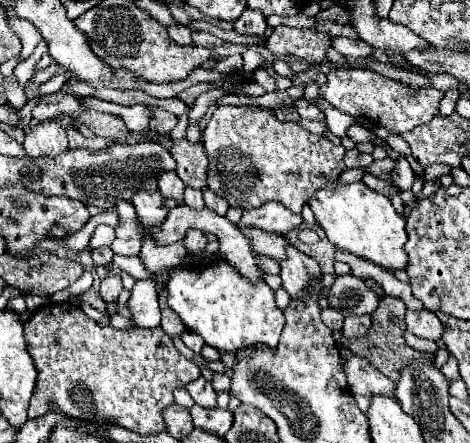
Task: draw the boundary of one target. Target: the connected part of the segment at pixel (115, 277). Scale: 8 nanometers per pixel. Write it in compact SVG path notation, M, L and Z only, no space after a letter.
M109 271L109 275L105 279L101 279L101 299L105 303L115 303L119 293L123 291L123 281L121 281L121 275L117 271Z

